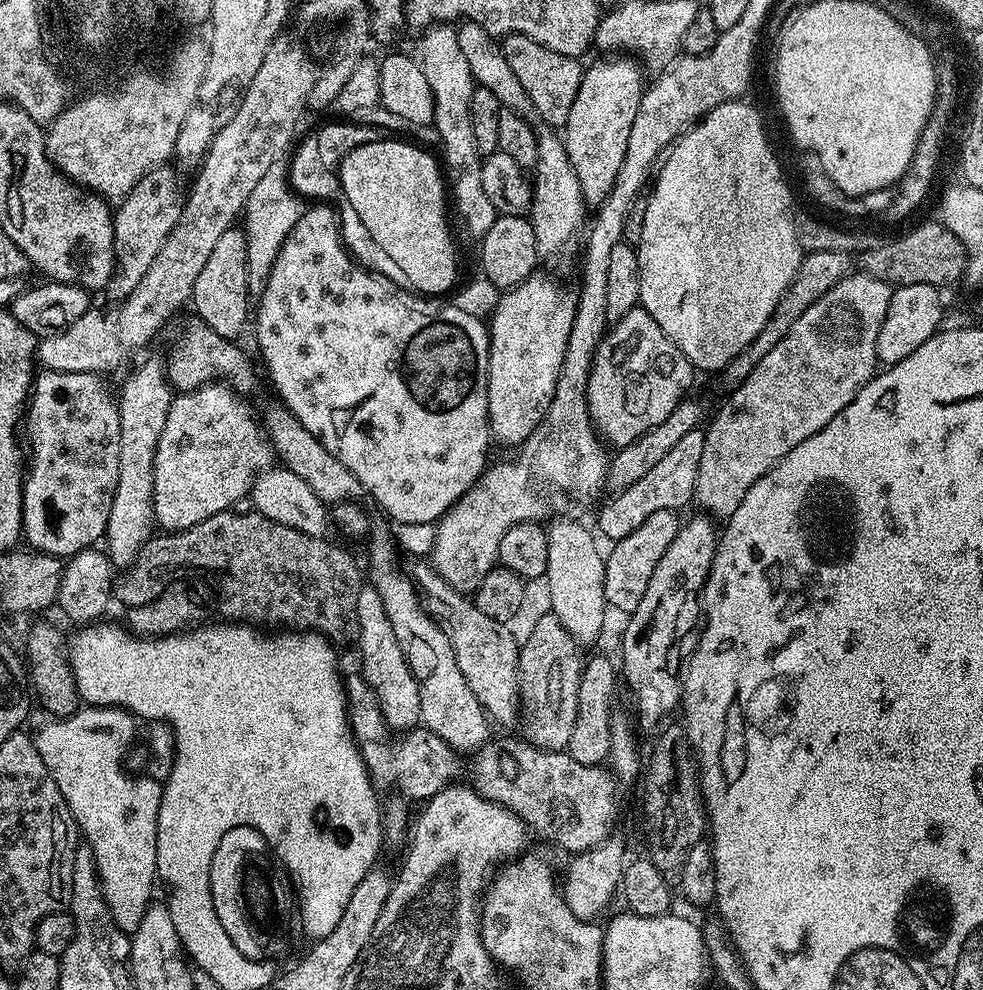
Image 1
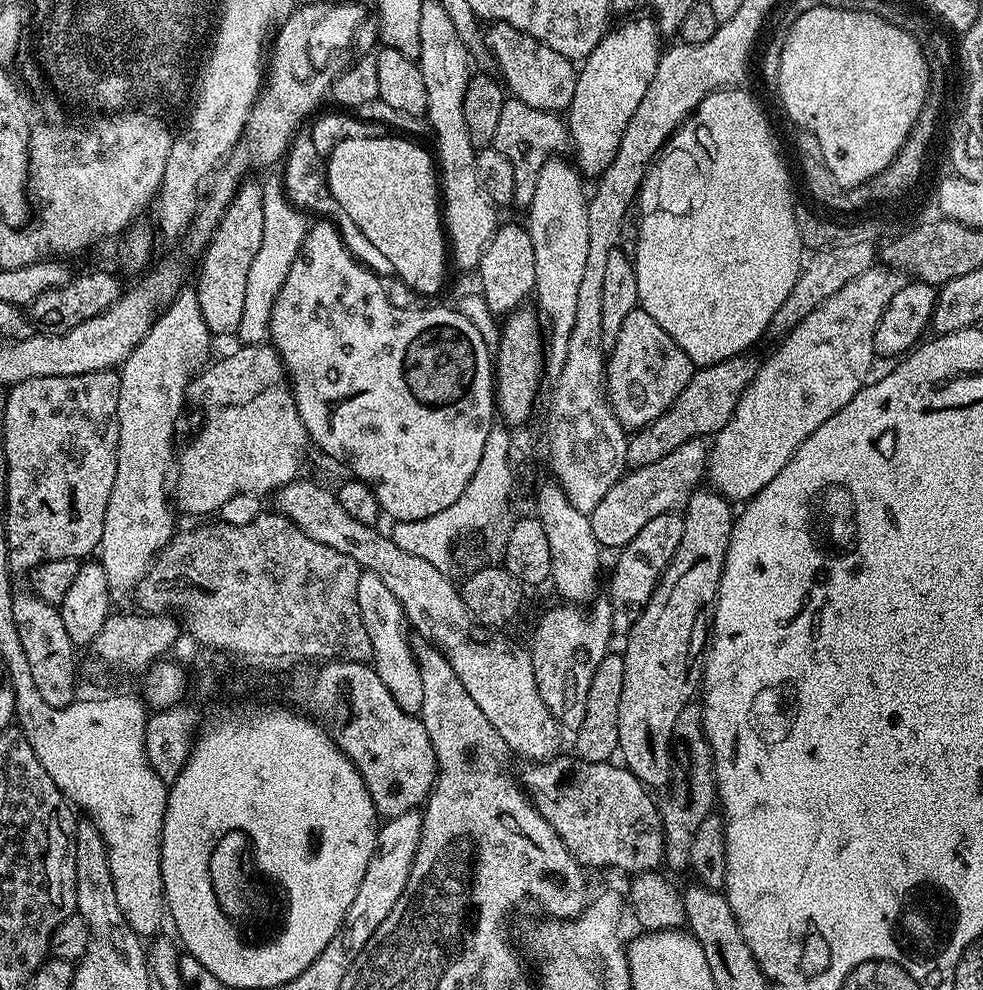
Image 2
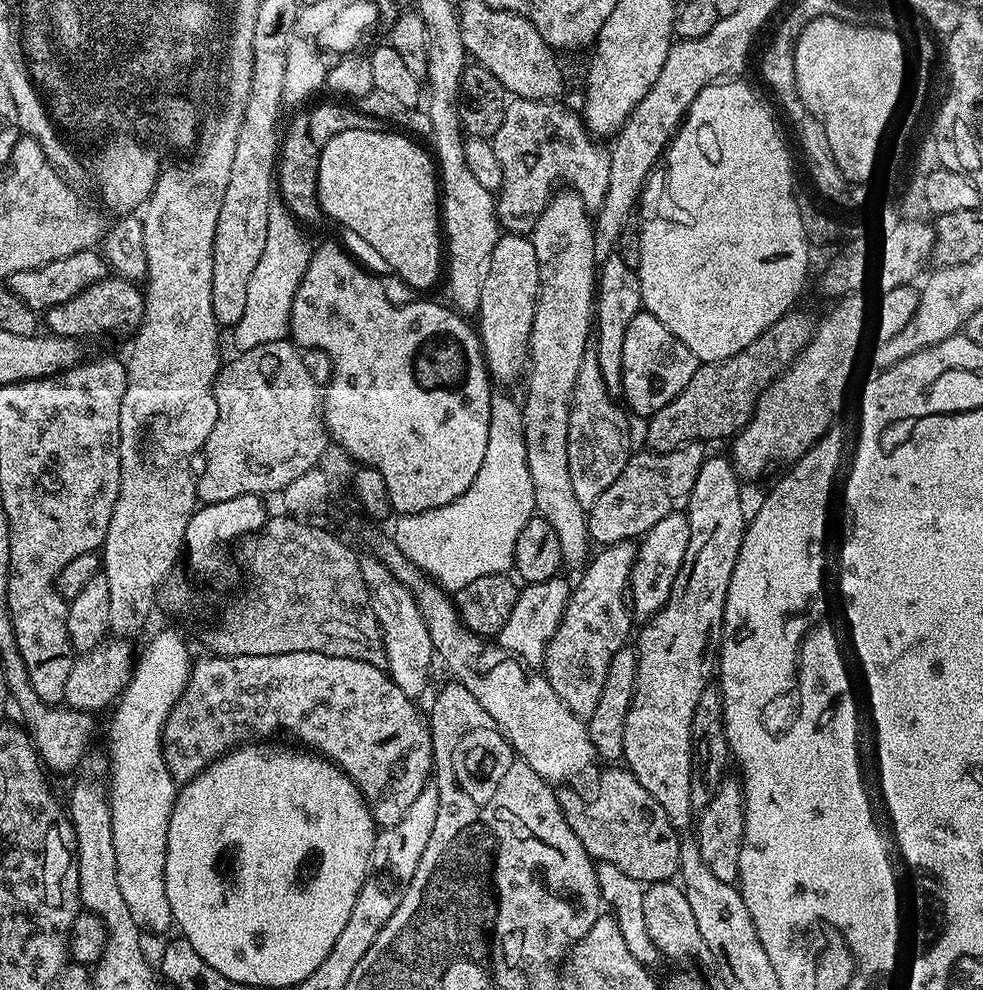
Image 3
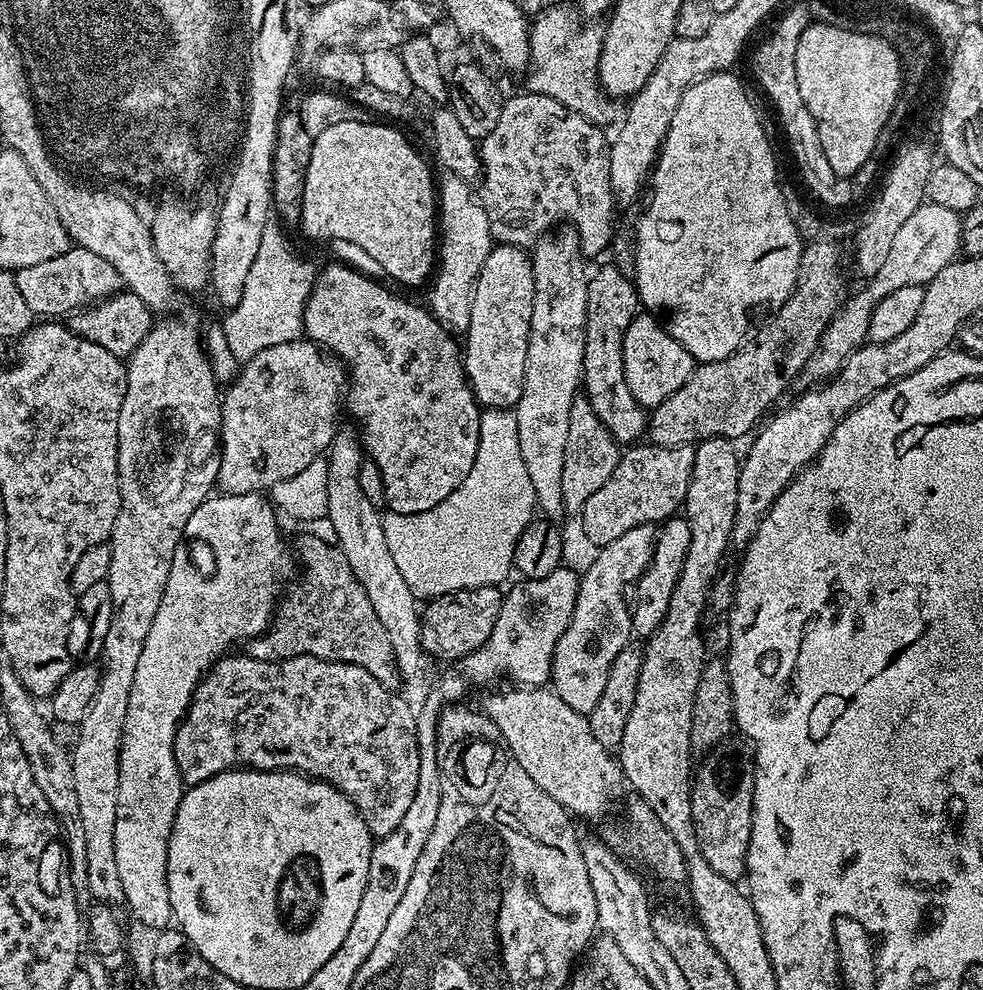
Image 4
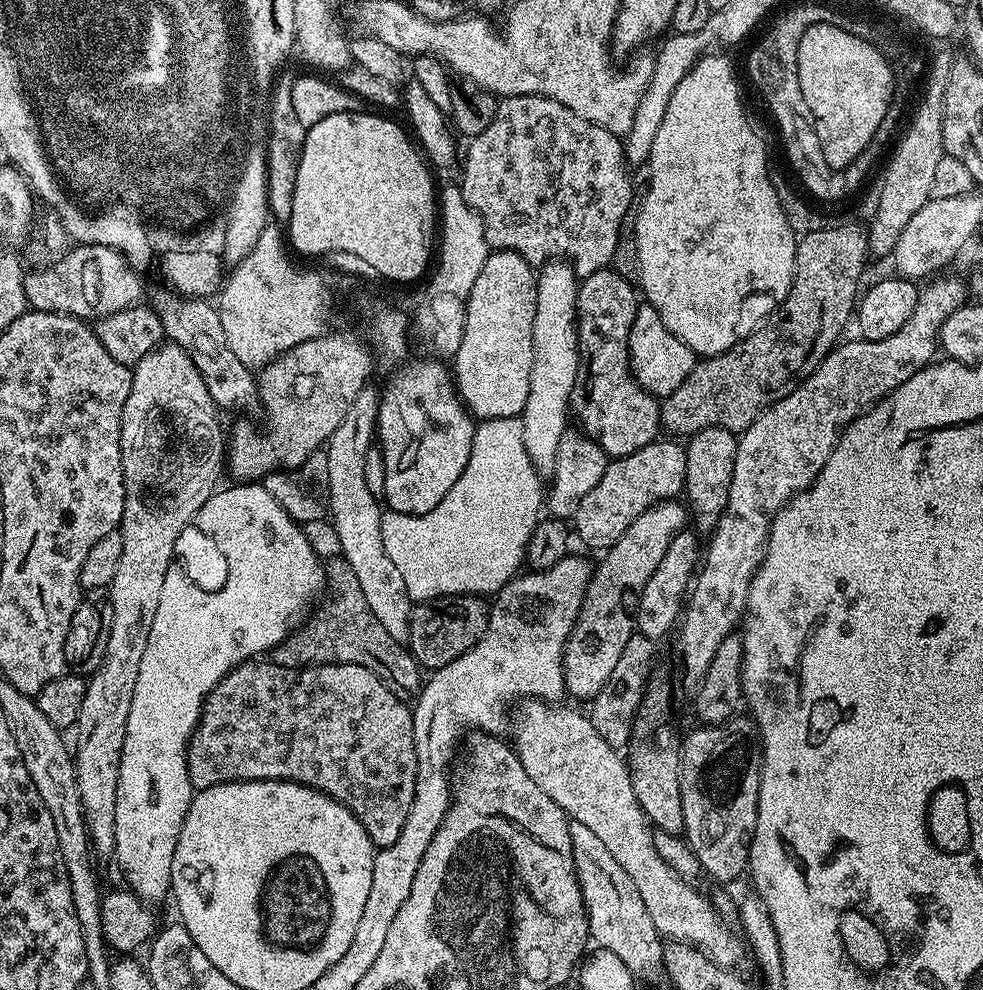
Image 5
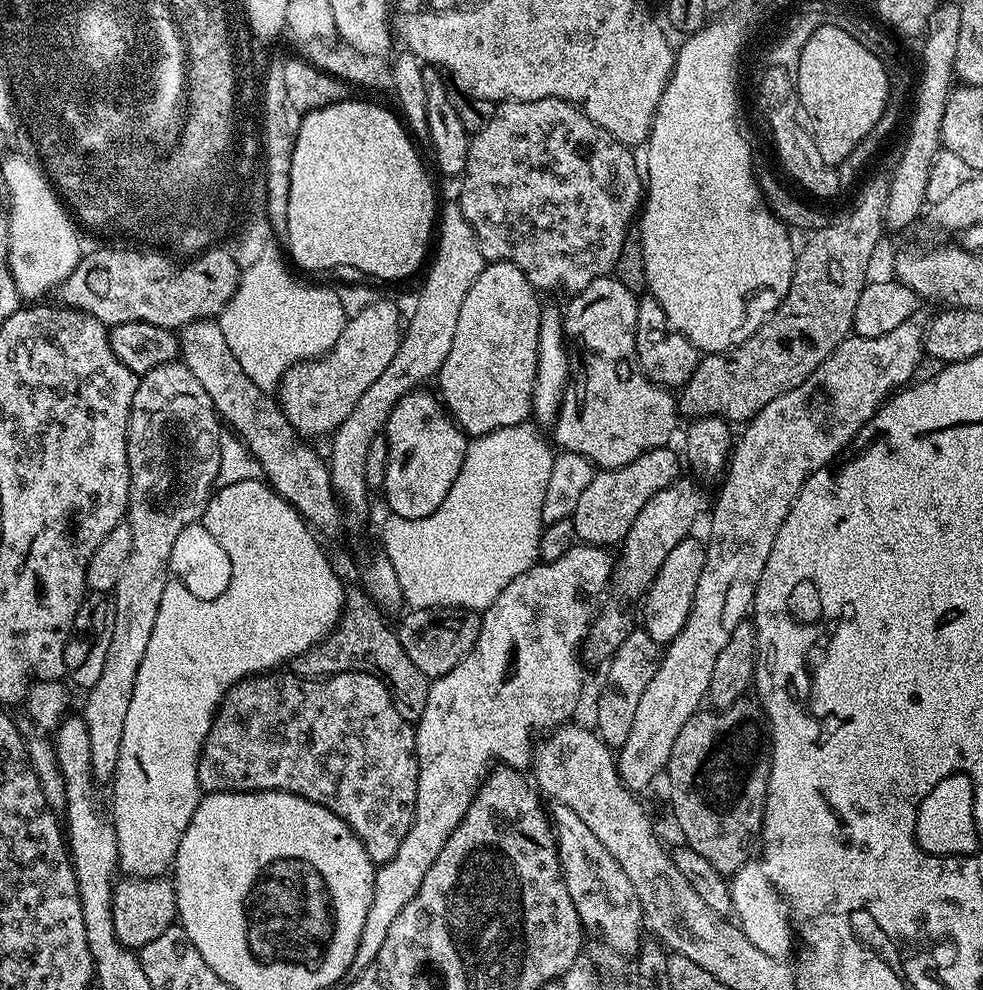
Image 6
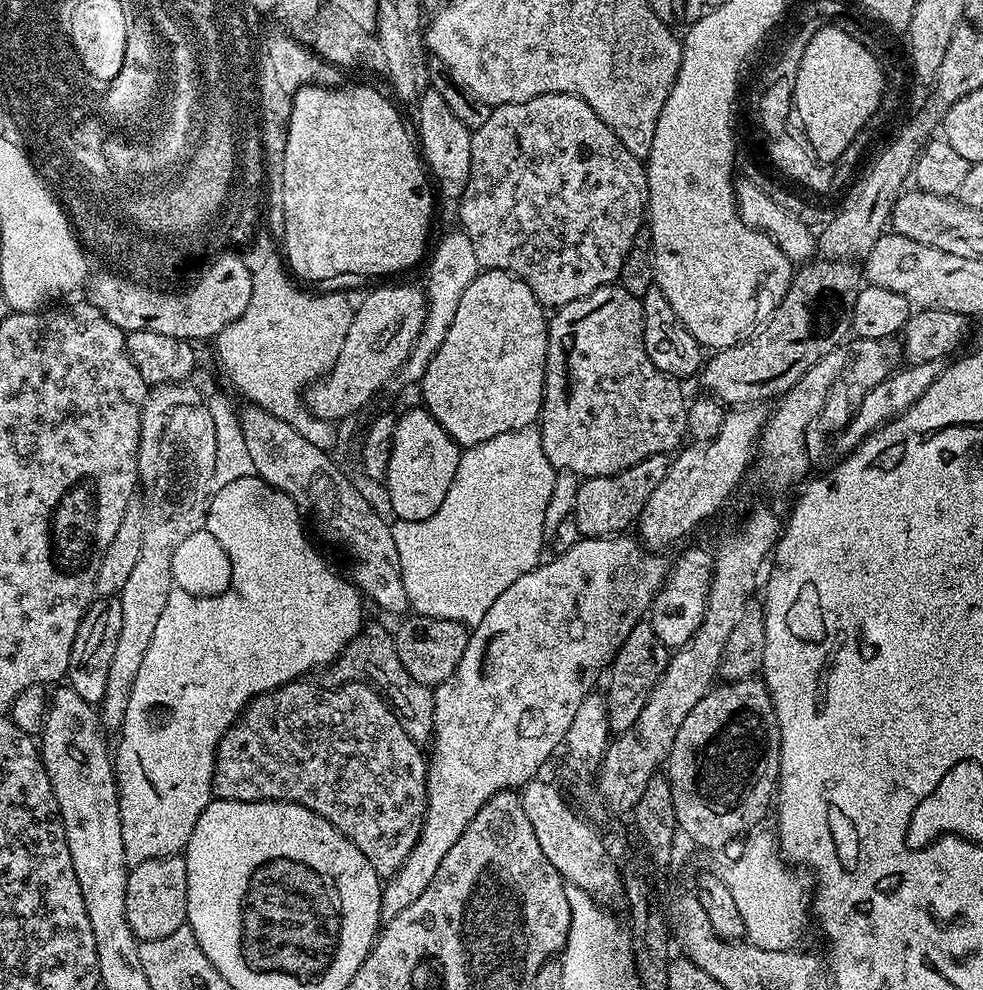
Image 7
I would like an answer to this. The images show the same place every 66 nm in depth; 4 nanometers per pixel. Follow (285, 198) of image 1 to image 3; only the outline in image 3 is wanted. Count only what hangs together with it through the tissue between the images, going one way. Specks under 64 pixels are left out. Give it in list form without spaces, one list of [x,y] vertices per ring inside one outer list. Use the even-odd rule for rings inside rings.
[[[273,202],[270,214],[266,214],[266,246],[262,258],[258,258],[258,266],[254,266],[250,274],[250,286],[246,286],[246,310],[231,329],[232,340],[240,352],[262,346],[262,342],[283,340],[289,335],[288,319],[294,294],[304,277],[310,255],[310,244],[308,248],[308,240],[300,231],[301,225],[287,206],[283,202]]]

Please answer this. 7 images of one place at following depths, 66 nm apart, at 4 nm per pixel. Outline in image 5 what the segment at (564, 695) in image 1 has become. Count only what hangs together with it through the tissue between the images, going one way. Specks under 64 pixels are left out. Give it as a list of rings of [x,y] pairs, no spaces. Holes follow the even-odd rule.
[[[679,499],[664,500],[661,504],[650,506],[646,514],[630,522],[630,530],[614,542],[614,546],[603,553],[604,556],[592,569],[592,577],[584,591],[584,601],[580,607],[580,616],[572,627],[570,638],[564,647],[564,691],[576,700],[591,702],[606,686],[610,670],[618,662],[626,642],[634,635],[634,616],[624,605],[624,595],[631,584],[642,586],[658,570],[670,542],[677,534],[685,531],[684,524],[690,520],[690,512]]]

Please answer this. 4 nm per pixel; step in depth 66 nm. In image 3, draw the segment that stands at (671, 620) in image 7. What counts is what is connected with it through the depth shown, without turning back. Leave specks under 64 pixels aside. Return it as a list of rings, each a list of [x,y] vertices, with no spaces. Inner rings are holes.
[[[684,512],[666,514],[644,536],[639,537],[636,544],[634,566],[629,574],[627,595],[630,597],[630,612],[637,621],[650,619],[670,596],[674,586],[674,578],[678,578],[678,566],[682,566],[682,558],[686,555],[686,545],[690,543],[690,522]]]

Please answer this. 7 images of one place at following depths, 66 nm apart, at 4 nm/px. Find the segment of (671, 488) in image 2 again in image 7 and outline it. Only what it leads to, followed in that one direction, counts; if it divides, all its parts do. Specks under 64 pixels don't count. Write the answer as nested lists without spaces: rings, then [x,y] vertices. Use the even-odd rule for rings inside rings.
[[[654,454],[650,458],[642,458],[642,462],[630,466],[618,474],[587,477],[580,485],[576,505],[572,511],[572,516],[575,519],[581,537],[619,536],[627,533],[629,531],[628,527],[631,524],[633,527],[639,521],[640,515],[642,514],[642,506],[646,506],[646,501],[650,499],[650,494],[654,494],[656,487],[662,483],[662,478],[666,478],[666,470],[668,469],[669,463],[670,460],[667,455]]]

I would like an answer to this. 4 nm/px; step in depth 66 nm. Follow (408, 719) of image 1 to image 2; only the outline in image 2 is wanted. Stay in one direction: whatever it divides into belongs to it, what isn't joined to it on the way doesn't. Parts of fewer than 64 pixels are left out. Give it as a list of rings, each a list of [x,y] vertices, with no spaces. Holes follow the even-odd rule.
[[[361,571],[358,578],[358,610],[362,614],[366,634],[370,634],[371,663],[378,678],[386,682],[386,690],[390,690],[394,702],[398,702],[402,710],[419,713],[422,706],[422,674],[416,665],[410,639],[408,640],[410,628],[404,619],[404,605],[398,602],[398,598],[394,598],[394,594],[390,594],[386,582],[382,582],[378,574]]]

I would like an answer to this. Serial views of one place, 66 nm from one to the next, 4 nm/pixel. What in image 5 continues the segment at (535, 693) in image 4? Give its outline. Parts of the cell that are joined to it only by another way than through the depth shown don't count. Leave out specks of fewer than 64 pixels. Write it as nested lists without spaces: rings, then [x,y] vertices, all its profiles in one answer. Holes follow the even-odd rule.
[[[525,700],[515,709],[514,712],[514,732],[516,728],[516,741],[514,747],[516,750],[516,757],[522,762],[522,766],[526,770],[526,774],[530,774],[530,778],[534,778],[536,785],[541,788],[546,794],[550,794],[550,798],[554,798],[554,802],[558,802],[558,806],[564,811],[564,815],[568,817],[569,821],[581,824],[588,827],[593,834],[595,834],[602,843],[606,845],[606,850],[610,850],[612,857],[618,861],[618,866],[622,866],[622,870],[626,870],[626,874],[630,874],[630,882],[634,882],[634,886],[638,889],[638,895],[642,897],[642,903],[646,906],[646,914],[650,914],[650,922],[654,922],[654,926],[660,931],[661,937],[667,938],[669,941],[678,944],[689,944],[691,948],[702,950],[702,954],[706,954],[718,966],[727,968],[729,970],[735,969],[735,964],[740,964],[744,960],[744,946],[736,938],[735,934],[724,925],[723,920],[719,914],[716,913],[715,908],[708,900],[703,900],[695,891],[697,890],[693,885],[688,884],[682,878],[678,878],[678,874],[674,874],[674,870],[670,870],[670,866],[666,866],[666,862],[662,862],[660,851],[656,848],[656,838],[654,829],[648,822],[648,815],[642,810],[642,806],[638,802],[638,798],[634,794],[634,786],[632,779],[628,773],[628,765],[625,757],[621,755],[617,749],[610,746],[610,742],[605,742],[602,734],[598,734],[598,730],[594,730],[591,719],[587,715],[584,716],[580,712],[575,712],[572,708],[560,708],[564,706],[557,706],[552,702],[545,702],[542,700]]]

